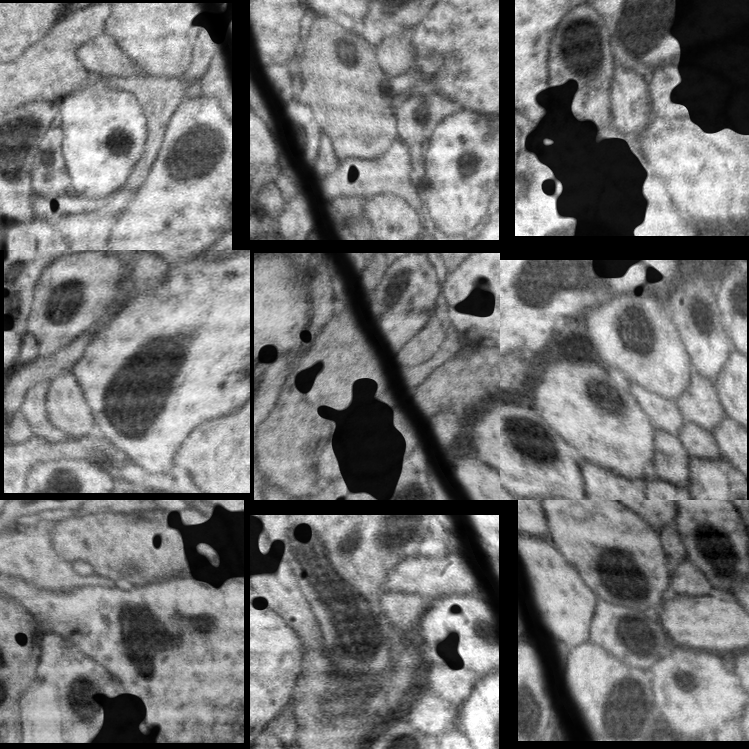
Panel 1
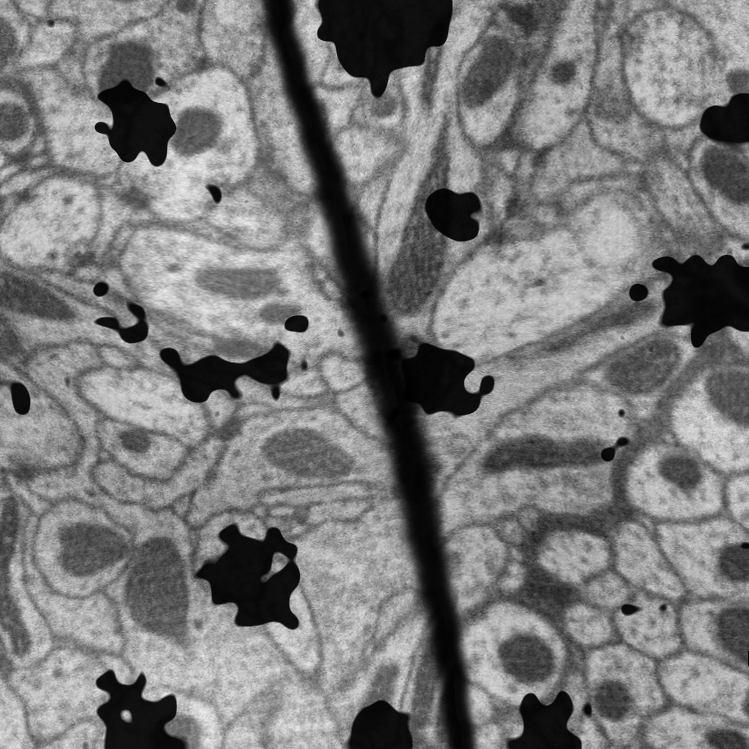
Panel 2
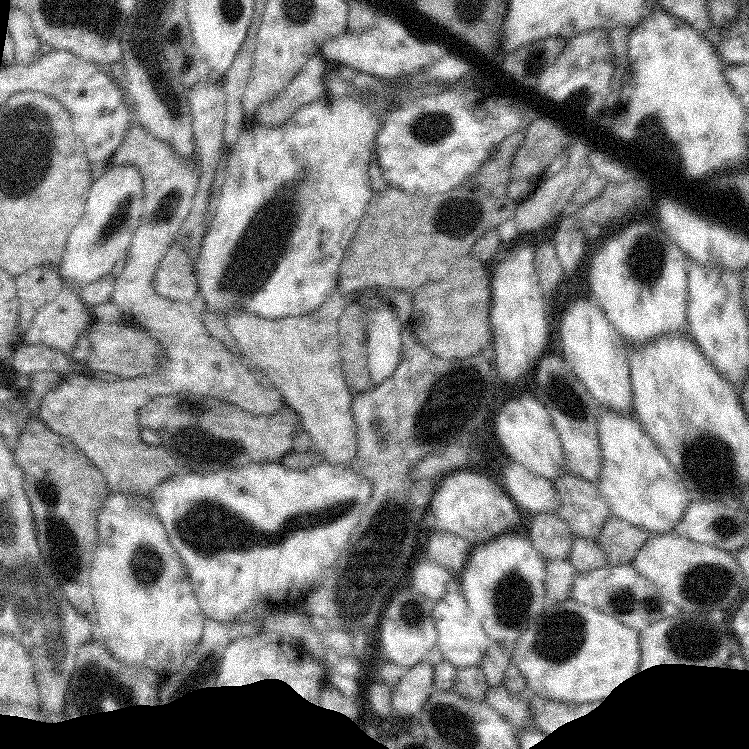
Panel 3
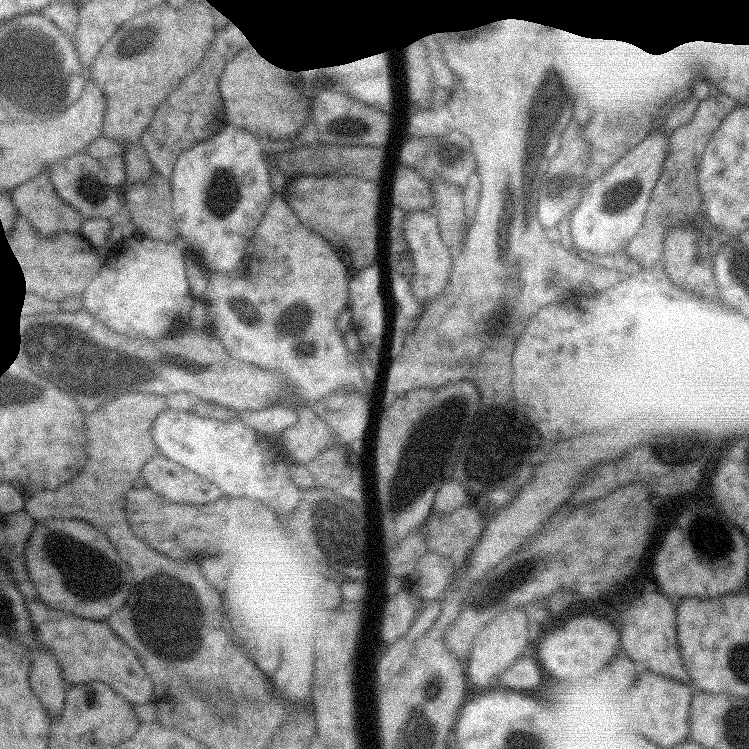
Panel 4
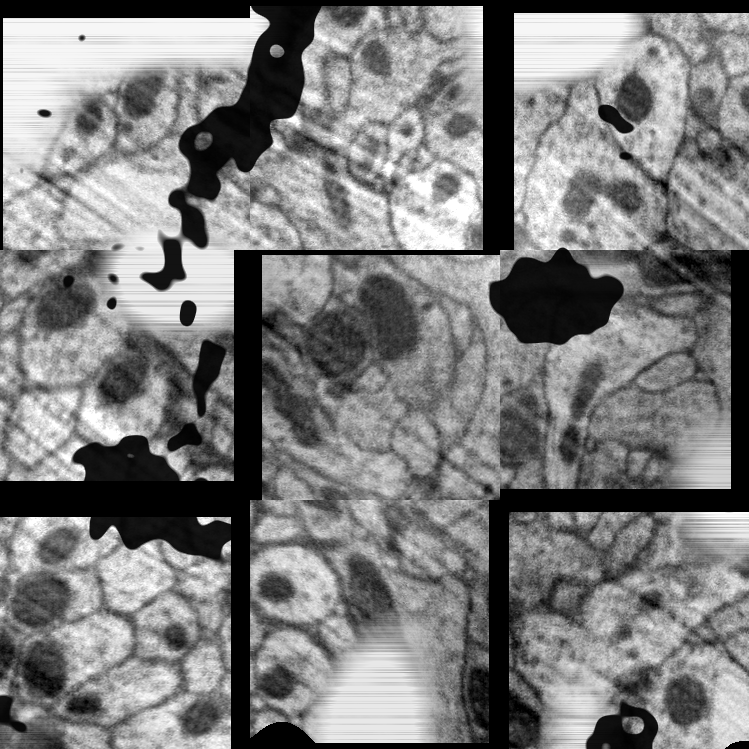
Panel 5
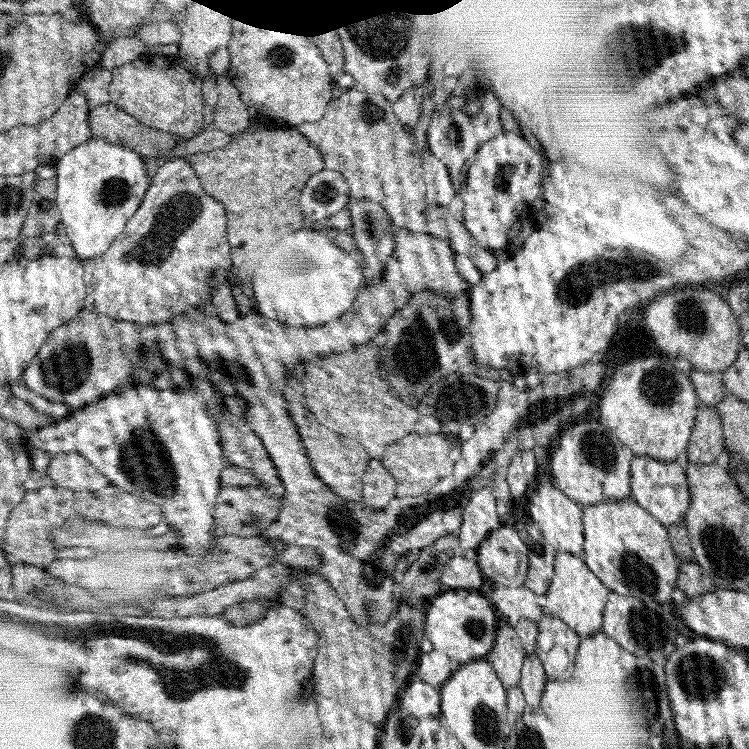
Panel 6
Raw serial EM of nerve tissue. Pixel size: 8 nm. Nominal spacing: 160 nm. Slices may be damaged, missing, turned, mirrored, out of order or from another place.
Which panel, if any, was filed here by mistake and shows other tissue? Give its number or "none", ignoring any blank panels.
none

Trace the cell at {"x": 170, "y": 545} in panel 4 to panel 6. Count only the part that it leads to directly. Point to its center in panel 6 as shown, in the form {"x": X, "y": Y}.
{"x": 42, "y": 512}

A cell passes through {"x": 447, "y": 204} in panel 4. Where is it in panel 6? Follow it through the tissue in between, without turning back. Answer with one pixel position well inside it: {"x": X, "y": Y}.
{"x": 375, "y": 233}

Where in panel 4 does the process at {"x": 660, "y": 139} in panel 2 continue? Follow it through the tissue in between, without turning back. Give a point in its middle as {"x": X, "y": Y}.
{"x": 674, "y": 197}

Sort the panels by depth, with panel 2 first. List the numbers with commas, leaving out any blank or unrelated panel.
2, 4, 5, 6, 1, 3

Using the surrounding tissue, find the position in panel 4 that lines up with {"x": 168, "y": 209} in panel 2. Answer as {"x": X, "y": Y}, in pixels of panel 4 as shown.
{"x": 225, "y": 265}

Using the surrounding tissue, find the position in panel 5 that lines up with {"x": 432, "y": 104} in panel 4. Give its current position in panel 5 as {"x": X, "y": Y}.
{"x": 381, "y": 24}

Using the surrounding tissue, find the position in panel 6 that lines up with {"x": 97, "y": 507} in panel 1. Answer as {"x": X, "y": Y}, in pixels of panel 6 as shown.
{"x": 116, "y": 541}

